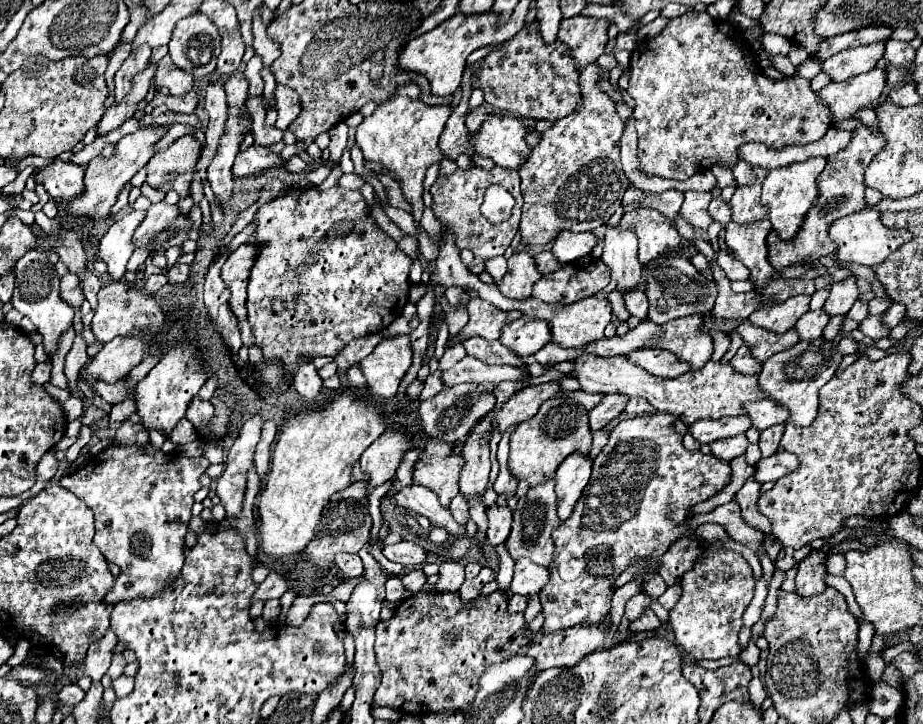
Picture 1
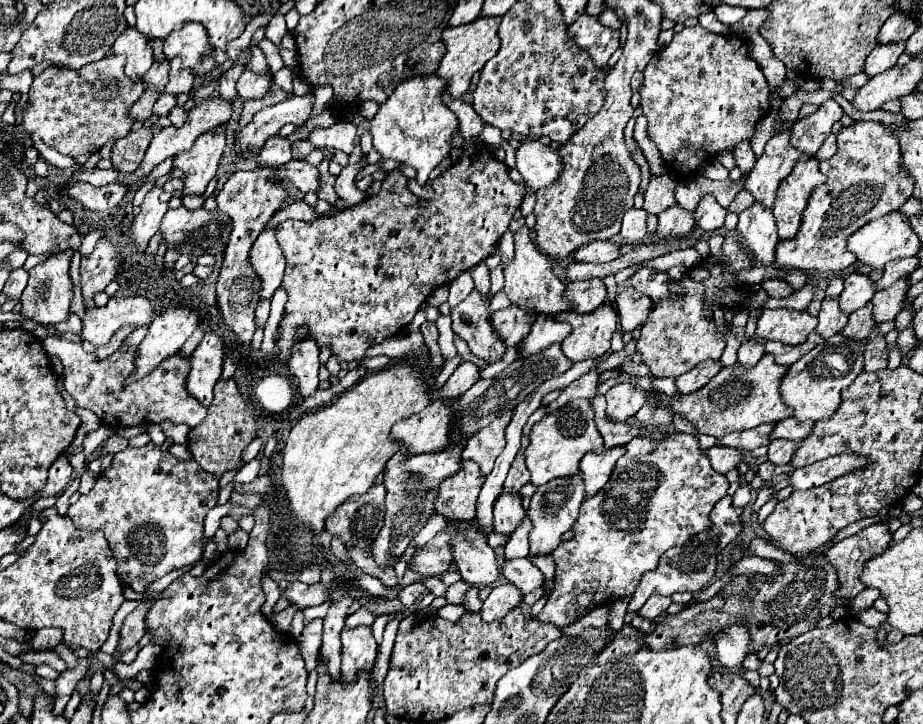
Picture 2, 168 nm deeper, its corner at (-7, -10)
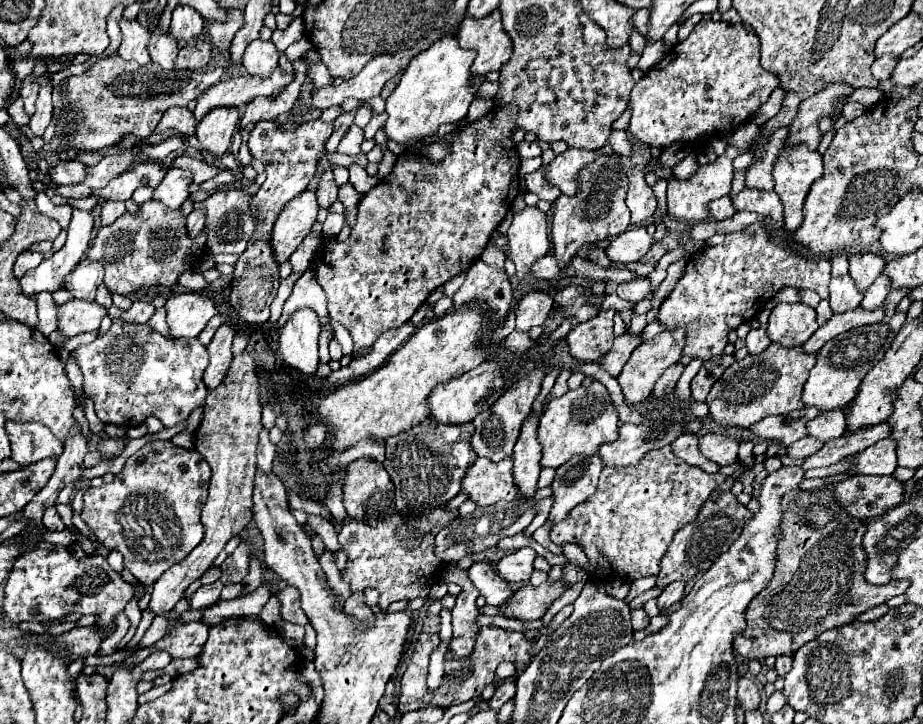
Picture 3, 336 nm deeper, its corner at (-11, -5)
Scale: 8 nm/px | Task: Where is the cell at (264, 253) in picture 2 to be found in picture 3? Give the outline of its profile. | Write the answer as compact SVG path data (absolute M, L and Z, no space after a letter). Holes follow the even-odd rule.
M304 190L294 196L280 212L272 230L272 248L276 262L282 264L310 234L318 216L318 202L314 190Z

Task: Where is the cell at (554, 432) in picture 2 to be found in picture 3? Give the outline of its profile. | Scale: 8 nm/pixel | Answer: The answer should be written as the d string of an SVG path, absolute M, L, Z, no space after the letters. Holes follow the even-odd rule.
M592 382L590 386L580 386L568 394L548 402L540 426L538 440L542 444L542 466L558 468L574 454L596 454L598 448L606 442L616 440L618 430L618 410L612 404L612 398L604 384Z

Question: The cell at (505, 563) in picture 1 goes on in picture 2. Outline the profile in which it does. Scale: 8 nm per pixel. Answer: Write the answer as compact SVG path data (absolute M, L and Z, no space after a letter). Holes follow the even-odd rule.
M528 517L524 519L524 523L520 523L520 527L514 531L514 535L508 539L506 543L506 553L504 559L514 559L514 557L526 557L528 555L528 533L532 529L532 523L528 523Z

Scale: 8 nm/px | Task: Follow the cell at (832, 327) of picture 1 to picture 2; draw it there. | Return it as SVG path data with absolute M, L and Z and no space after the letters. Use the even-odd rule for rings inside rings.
M868 303L866 307L862 307L860 311L856 311L856 313L850 315L846 327L842 329L842 335L846 339L862 341L862 339L866 339L872 333L874 327L876 325L872 325L872 303Z

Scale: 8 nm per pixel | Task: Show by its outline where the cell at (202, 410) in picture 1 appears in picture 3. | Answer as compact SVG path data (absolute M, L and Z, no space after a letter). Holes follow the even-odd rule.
M114 320L106 334L98 336L90 344L78 346L74 350L74 358L78 360L84 376L84 394L94 402L96 416L104 424L118 424L130 428L134 424L142 424L148 416L156 416L166 428L170 428L186 420L194 408L204 406L204 400L208 396L208 388L202 380L208 366L208 350L198 338L168 340L156 330L152 330L148 324Z

